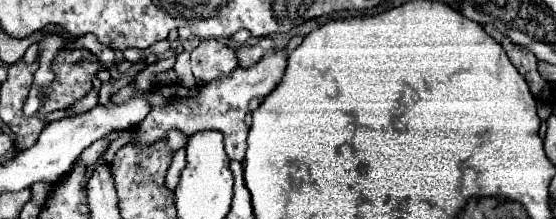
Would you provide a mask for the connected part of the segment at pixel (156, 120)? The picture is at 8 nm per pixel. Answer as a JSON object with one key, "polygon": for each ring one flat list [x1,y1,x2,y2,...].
{"polygon":[[273,49,267,55,263,55,257,65,251,65,247,69,237,67,229,77,217,79,203,87,185,89,181,85,159,85,159,87,155,87,155,91,141,93,137,89,133,89,133,85,127,85,121,91,117,91,111,97,111,101,123,103,131,97,145,95,153,103,153,111,137,125,137,139,133,141,135,145,149,145,157,139,163,139,169,129,179,129,187,135,193,135,197,131,221,131,225,137,225,151,227,151,229,159,243,163,245,151,247,151,245,141,247,141,247,131,249,131,243,121,247,115,247,105,253,97,257,97,257,99,267,97,273,91,273,87,279,85,283,71,285,71,285,63,287,63,285,49]]}

